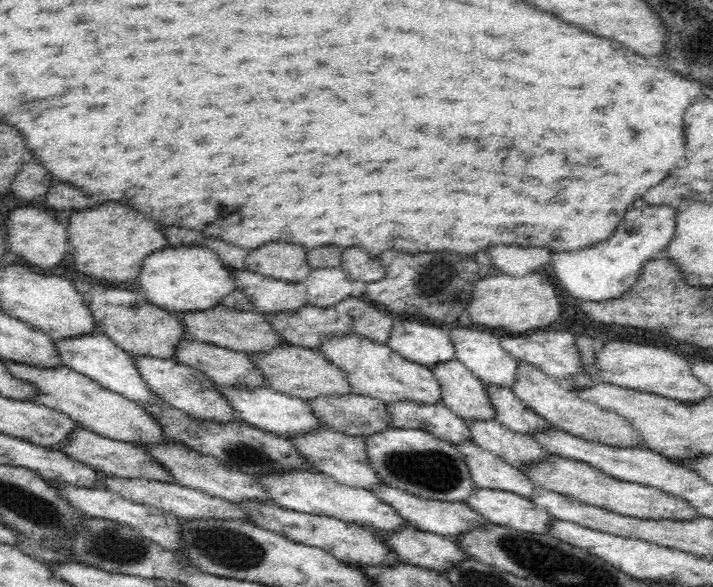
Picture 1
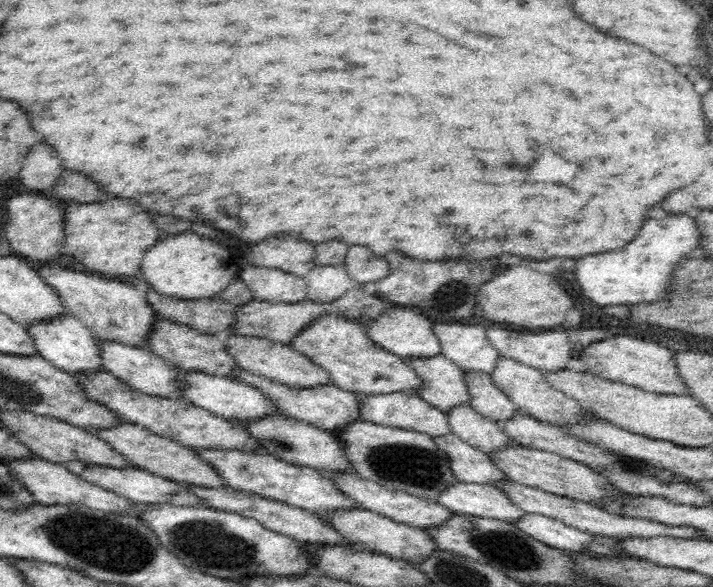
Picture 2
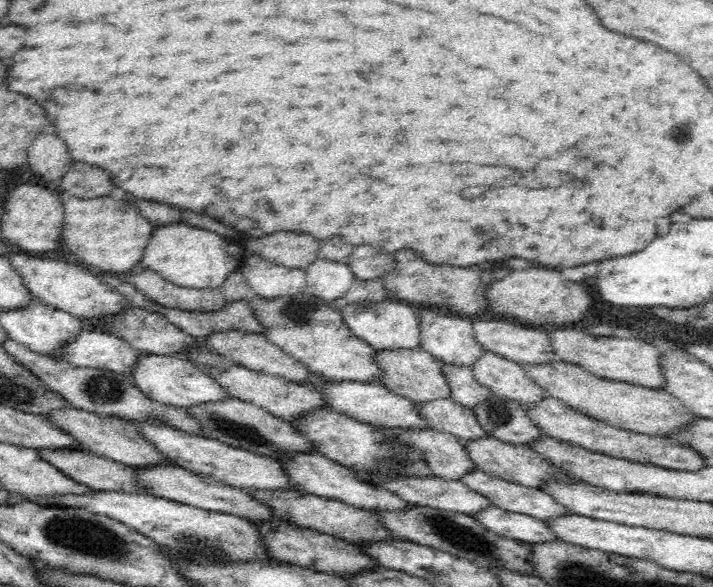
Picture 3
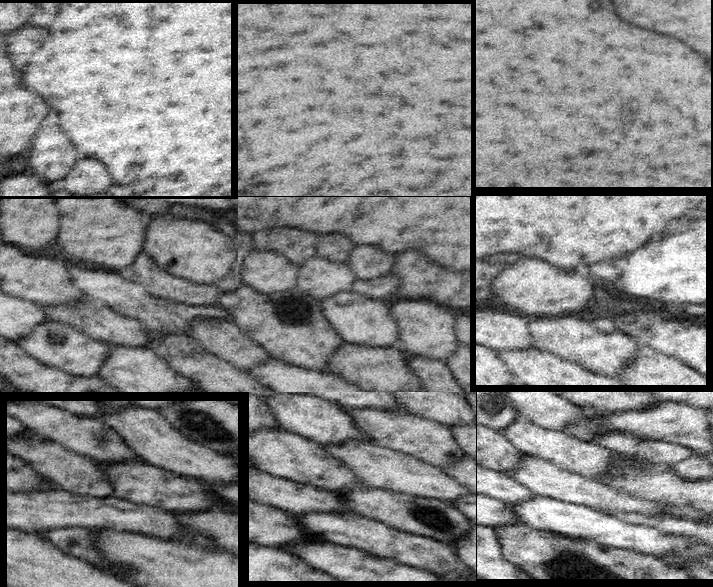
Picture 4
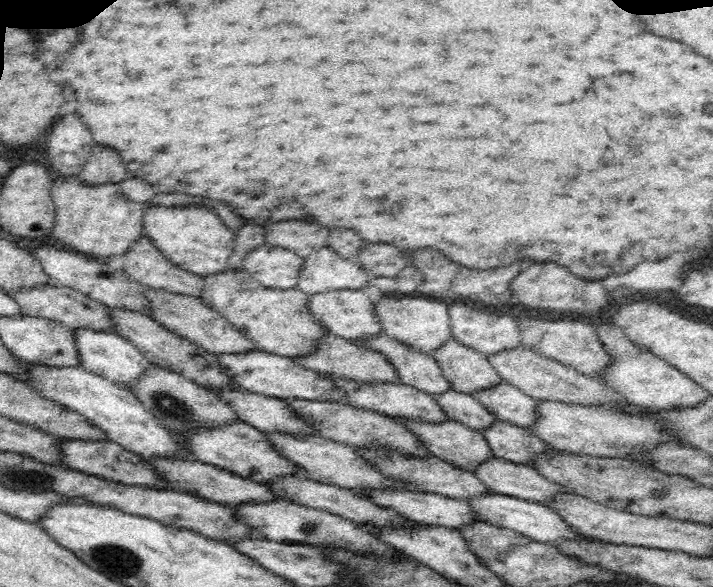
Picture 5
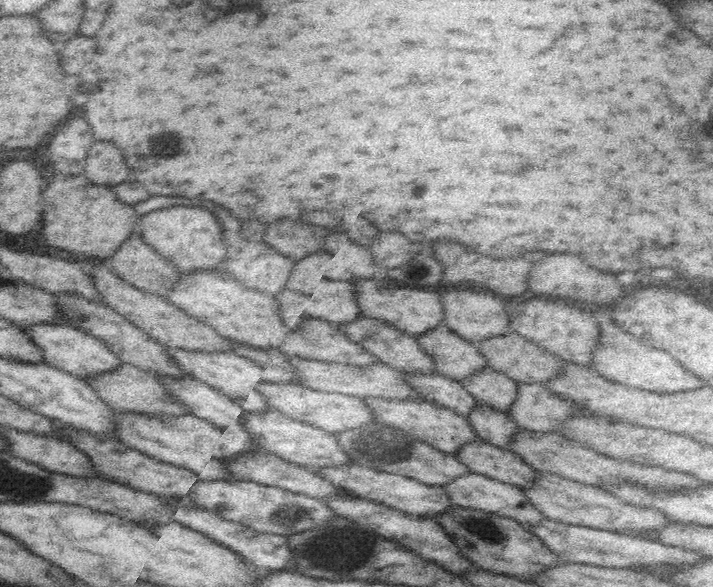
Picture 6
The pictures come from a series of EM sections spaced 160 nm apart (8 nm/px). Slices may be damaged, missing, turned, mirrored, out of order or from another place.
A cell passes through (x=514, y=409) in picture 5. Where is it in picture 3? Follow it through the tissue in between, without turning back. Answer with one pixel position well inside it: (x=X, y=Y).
(x=556, y=420)

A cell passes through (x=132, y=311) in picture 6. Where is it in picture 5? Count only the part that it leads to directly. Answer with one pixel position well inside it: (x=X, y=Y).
(x=183, y=315)

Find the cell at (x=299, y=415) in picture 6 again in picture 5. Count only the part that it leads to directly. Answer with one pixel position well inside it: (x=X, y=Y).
(x=354, y=427)

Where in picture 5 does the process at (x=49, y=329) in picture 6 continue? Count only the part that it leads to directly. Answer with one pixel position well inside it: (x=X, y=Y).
(x=103, y=353)

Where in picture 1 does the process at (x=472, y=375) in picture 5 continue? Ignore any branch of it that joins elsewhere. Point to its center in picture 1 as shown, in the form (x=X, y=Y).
(x=555, y=405)

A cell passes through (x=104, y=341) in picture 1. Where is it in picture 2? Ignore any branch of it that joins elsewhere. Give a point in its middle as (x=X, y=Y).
(x=64, y=341)

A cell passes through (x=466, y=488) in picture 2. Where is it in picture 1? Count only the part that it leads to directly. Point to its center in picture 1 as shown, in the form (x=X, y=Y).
(x=503, y=508)

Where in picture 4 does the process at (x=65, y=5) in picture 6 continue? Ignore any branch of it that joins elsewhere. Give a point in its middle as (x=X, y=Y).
(x=7, y=8)

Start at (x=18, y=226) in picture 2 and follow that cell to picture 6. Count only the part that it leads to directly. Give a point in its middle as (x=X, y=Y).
(x=17, y=200)

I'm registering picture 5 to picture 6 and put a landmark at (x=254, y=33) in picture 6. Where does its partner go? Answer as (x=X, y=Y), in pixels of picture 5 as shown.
(x=261, y=24)

